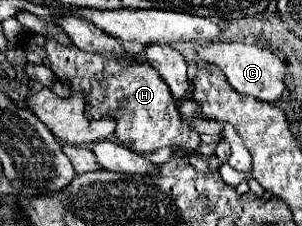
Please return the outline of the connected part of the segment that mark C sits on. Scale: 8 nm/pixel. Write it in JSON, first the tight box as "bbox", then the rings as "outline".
{"bbox":[198,42,286,102],"outline":[[[218,42],[218,44],[198,48],[198,56],[208,64],[218,66],[224,72],[228,84],[238,94],[248,94],[248,96],[254,96],[262,102],[276,102],[282,96],[282,92],[286,90],[286,84],[284,84],[286,64],[272,50],[262,48],[258,44]]]}

